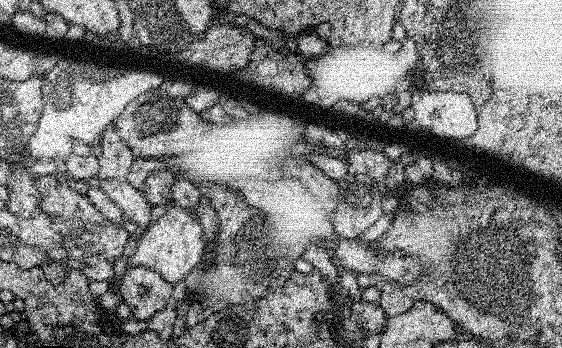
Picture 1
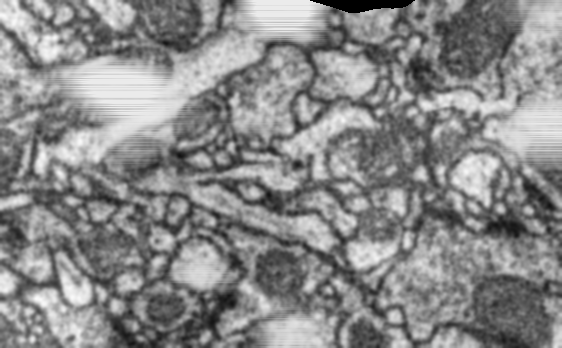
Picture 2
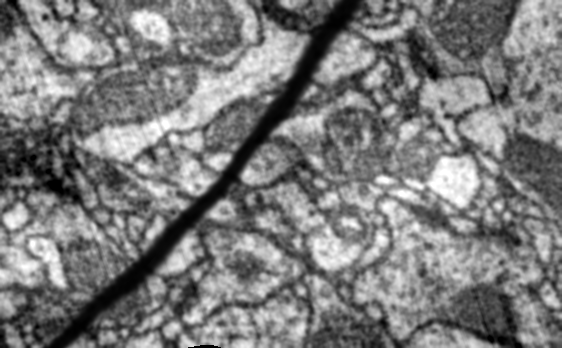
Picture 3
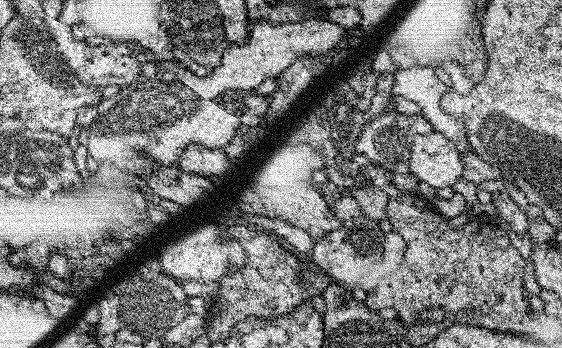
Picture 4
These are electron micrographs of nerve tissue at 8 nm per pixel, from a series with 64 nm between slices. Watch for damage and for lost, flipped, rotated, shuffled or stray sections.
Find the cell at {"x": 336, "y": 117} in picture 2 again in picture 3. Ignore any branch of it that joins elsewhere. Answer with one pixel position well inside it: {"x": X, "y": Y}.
{"x": 344, "y": 142}

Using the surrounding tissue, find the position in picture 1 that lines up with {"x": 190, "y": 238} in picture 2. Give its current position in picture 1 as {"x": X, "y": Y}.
{"x": 171, "y": 209}

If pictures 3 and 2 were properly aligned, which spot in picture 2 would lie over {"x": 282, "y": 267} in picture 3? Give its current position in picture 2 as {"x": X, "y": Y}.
{"x": 314, "y": 273}

